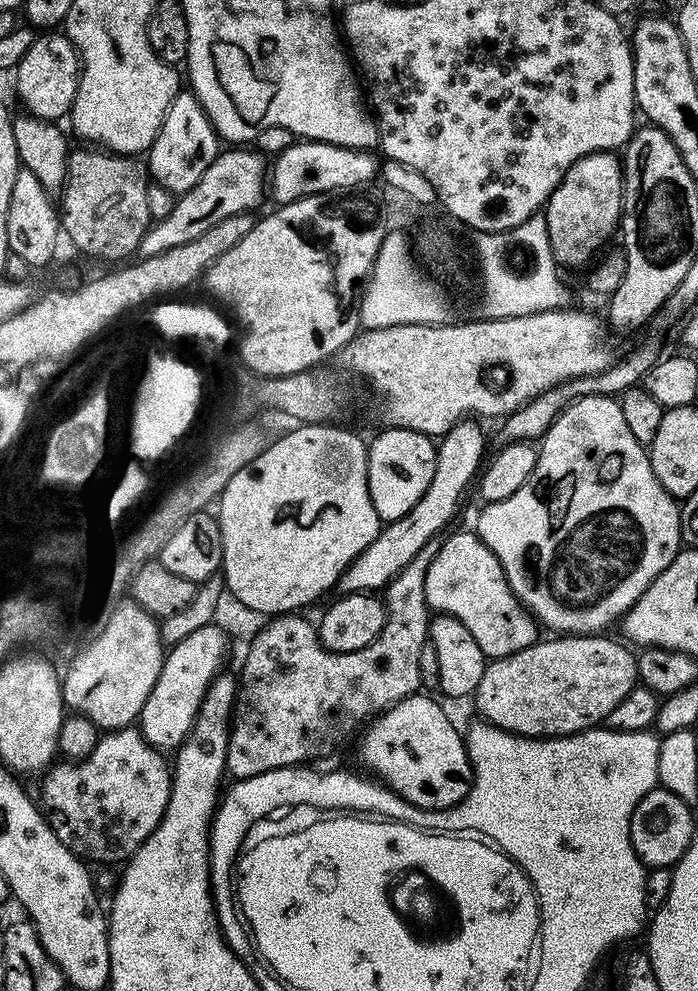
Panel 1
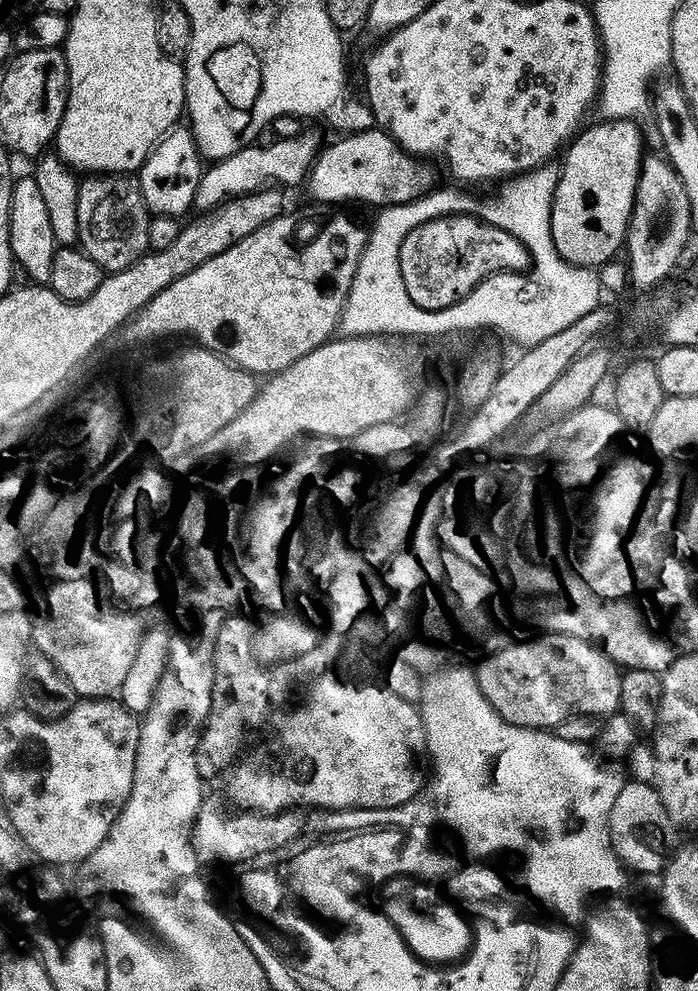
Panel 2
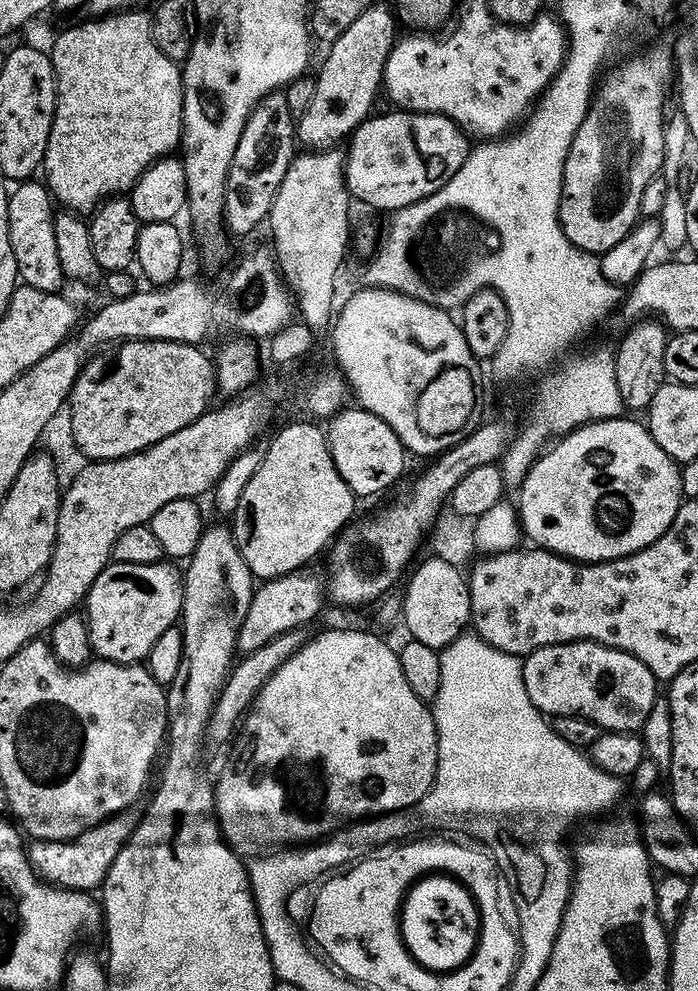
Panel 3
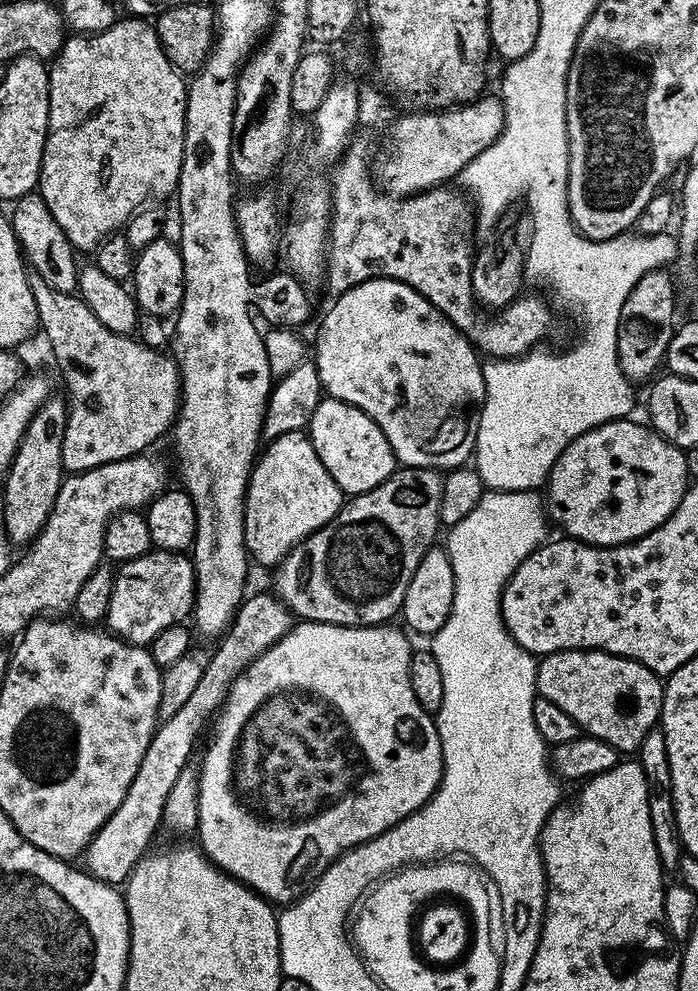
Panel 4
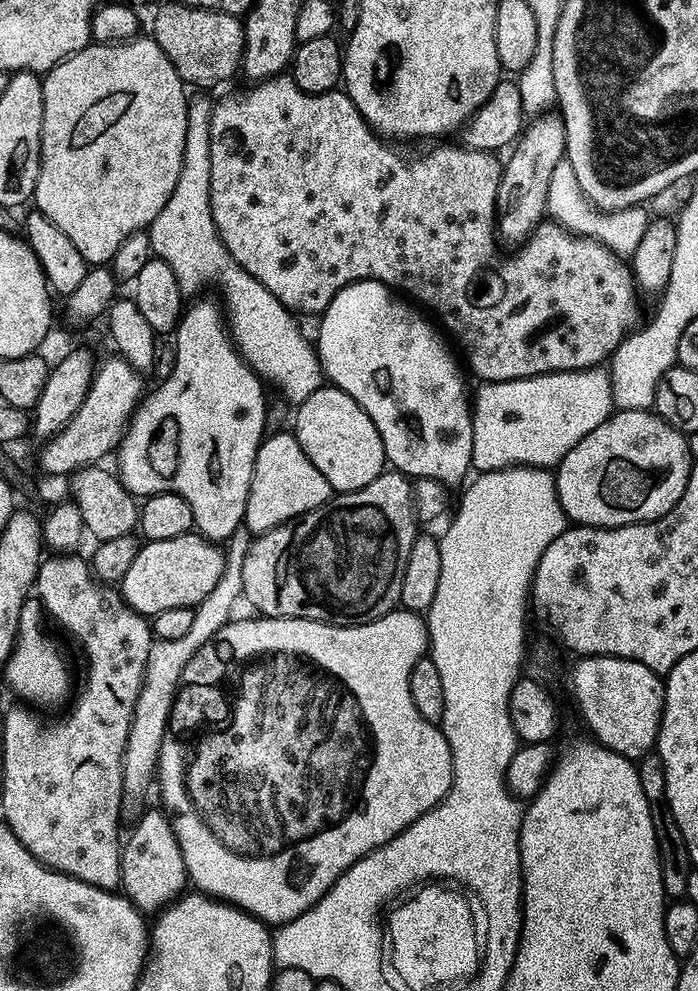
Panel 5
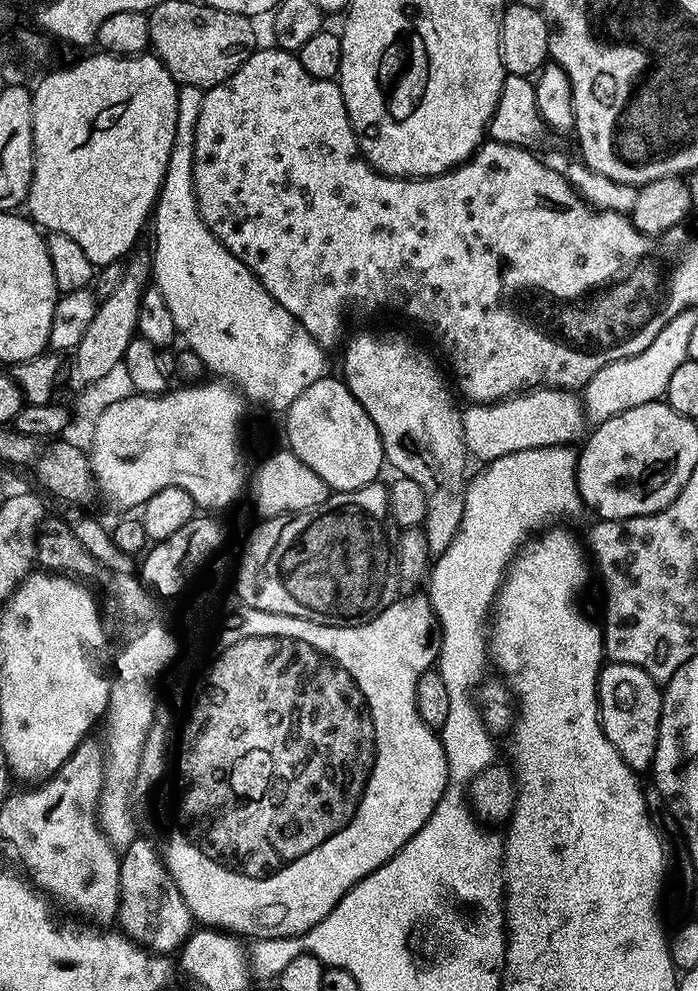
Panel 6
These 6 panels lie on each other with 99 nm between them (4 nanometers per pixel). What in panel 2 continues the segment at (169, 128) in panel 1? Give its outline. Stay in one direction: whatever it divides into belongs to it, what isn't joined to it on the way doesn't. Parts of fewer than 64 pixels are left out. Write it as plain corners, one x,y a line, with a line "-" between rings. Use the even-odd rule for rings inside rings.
178,124
159,143
153,145
147,159
144,160
143,166
138,169
140,189
142,190
143,200
146,202
149,211
153,215
181,217
182,213
193,207
195,192
203,171
204,162
199,150
197,150
196,139
194,139
191,129
185,125

